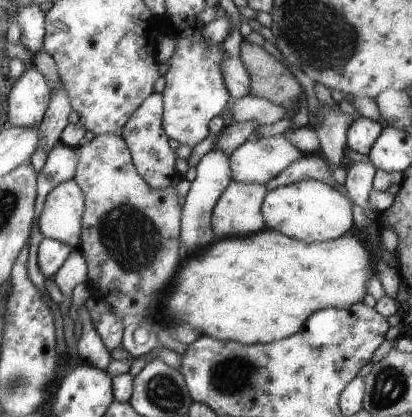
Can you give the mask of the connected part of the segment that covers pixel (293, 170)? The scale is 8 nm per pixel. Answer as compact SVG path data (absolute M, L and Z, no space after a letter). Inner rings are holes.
M321 153L315 155L303 154L299 161L294 161L289 167L283 169L281 173L277 174L277 177L273 177L271 181L268 181L265 187L267 191L273 191L277 187L289 185L290 183L315 179L337 187L344 195L347 195L343 186L337 183L332 173L331 165L327 163L327 159Z

